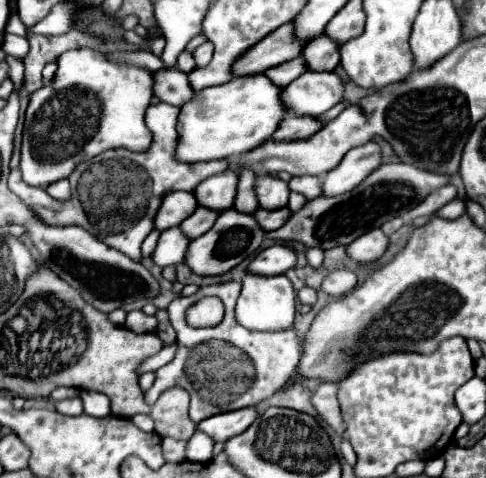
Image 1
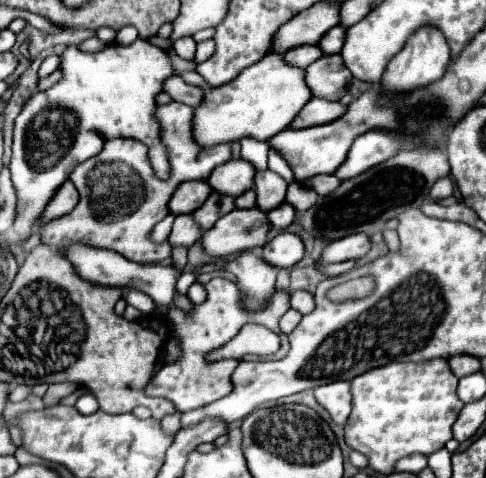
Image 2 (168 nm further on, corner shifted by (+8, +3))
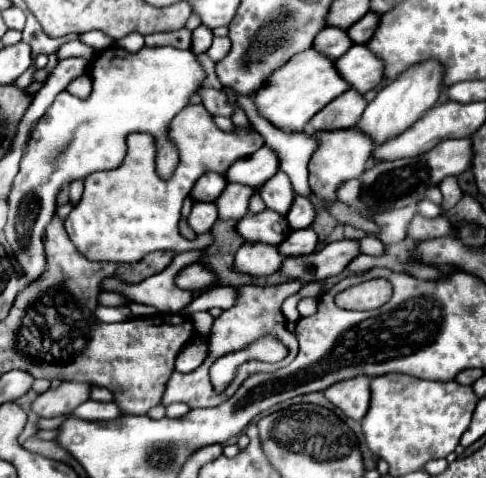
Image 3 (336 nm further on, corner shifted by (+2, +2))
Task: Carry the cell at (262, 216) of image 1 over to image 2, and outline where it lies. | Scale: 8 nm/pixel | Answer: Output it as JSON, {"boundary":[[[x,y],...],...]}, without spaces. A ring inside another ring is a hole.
{"boundary":[[[282,202],[278,208],[274,208],[274,210],[268,212],[270,224],[272,224],[274,228],[278,228],[278,230],[284,230],[286,226],[290,226],[292,220],[294,220],[294,216],[296,216],[296,210],[294,210],[294,206],[290,206],[288,202]]]}

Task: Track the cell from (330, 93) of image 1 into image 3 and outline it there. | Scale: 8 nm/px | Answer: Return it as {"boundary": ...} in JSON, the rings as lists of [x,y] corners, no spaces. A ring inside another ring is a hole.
{"boundary":[[[352,45],[350,53],[346,57],[336,61],[338,71],[346,81],[350,81],[352,89],[358,89],[360,93],[366,93],[382,83],[384,79],[384,63],[378,55],[374,55],[366,45]]]}

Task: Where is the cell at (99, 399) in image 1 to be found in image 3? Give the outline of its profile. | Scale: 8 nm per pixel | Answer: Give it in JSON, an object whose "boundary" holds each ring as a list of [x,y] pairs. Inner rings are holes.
{"boundary":[[[88,399],[78,409],[74,409],[72,415],[78,419],[84,419],[84,421],[112,421],[112,419],[122,417],[124,413],[120,411],[120,407],[116,403],[102,403],[102,401]]]}

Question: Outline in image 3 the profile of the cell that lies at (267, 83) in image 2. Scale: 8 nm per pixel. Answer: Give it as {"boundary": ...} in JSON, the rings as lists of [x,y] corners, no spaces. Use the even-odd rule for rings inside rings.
{"boundary":[[[308,49],[306,53],[298,53],[284,67],[276,69],[268,77],[266,87],[258,89],[258,93],[254,95],[254,101],[258,105],[258,111],[272,125],[280,129],[302,131],[320,109],[324,109],[332,99],[346,93],[348,89],[350,89],[350,83],[338,73],[336,61],[318,49]]]}

